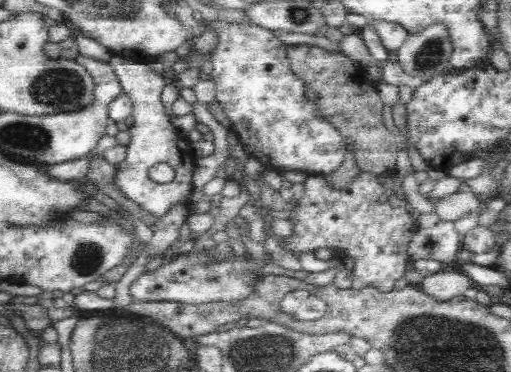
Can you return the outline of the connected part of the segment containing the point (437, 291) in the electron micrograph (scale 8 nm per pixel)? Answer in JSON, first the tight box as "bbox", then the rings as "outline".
{"bbox":[417,270,474,302],"outline":[[[442,270],[426,275],[417,286],[436,301],[445,302],[454,296],[462,295],[466,289],[474,287],[473,284],[474,282],[466,274]]]}

